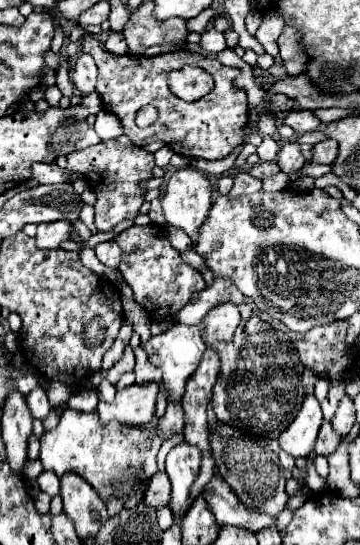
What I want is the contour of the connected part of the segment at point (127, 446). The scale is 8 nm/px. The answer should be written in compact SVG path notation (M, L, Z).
M68 408L58 426L42 436L40 462L44 470L52 470L56 476L62 476L64 472L80 474L94 486L104 504L108 504L112 496L120 496L120 506L106 506L108 516L112 518L124 508L136 508L144 498L150 478L158 472L156 454L162 438L158 436L156 426L156 418L144 426L128 426L120 422L102 424L98 412L84 414Z

